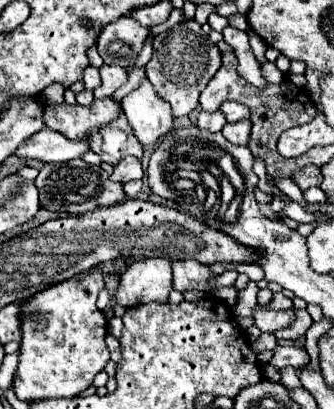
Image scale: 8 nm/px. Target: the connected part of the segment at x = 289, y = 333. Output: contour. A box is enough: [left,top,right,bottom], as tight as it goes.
[274,309,314,341]

